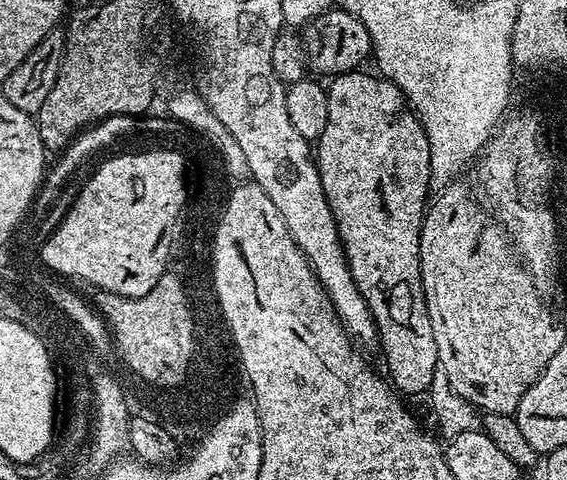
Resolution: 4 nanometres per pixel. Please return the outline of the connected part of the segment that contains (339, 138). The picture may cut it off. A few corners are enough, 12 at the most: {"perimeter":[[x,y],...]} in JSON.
{"perimeter":[[327,85],[322,190],[387,379],[438,367],[430,142],[398,85]]}

